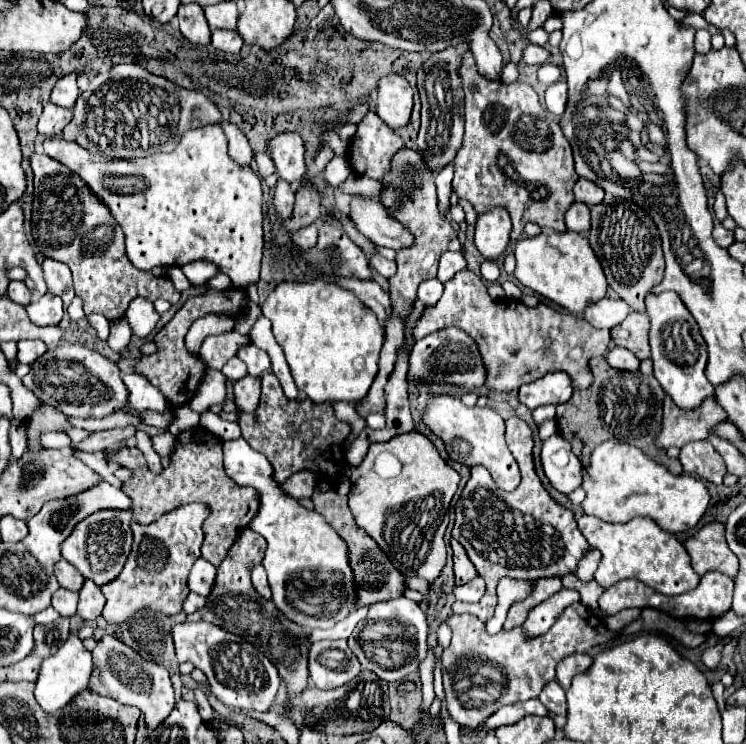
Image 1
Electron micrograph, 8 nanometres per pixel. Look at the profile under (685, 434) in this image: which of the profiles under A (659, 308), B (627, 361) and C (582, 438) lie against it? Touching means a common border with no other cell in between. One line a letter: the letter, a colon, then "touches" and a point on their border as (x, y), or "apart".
A: touches (686, 408)
B: apart
C: touches (659, 427)

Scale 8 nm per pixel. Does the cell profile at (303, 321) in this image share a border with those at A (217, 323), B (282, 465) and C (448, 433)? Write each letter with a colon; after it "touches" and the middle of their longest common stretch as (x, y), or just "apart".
A: apart
B: touches (316, 401)
C: apart

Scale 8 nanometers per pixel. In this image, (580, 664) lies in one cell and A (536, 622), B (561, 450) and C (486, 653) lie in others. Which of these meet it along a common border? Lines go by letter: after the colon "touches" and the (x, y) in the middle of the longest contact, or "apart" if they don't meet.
A: apart
B: apart
C: touches (564, 658)

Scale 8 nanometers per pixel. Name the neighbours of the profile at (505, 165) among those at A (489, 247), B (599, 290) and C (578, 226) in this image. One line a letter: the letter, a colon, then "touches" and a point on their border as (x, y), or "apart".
A: touches (509, 218)
B: touches (557, 231)
C: touches (564, 216)

